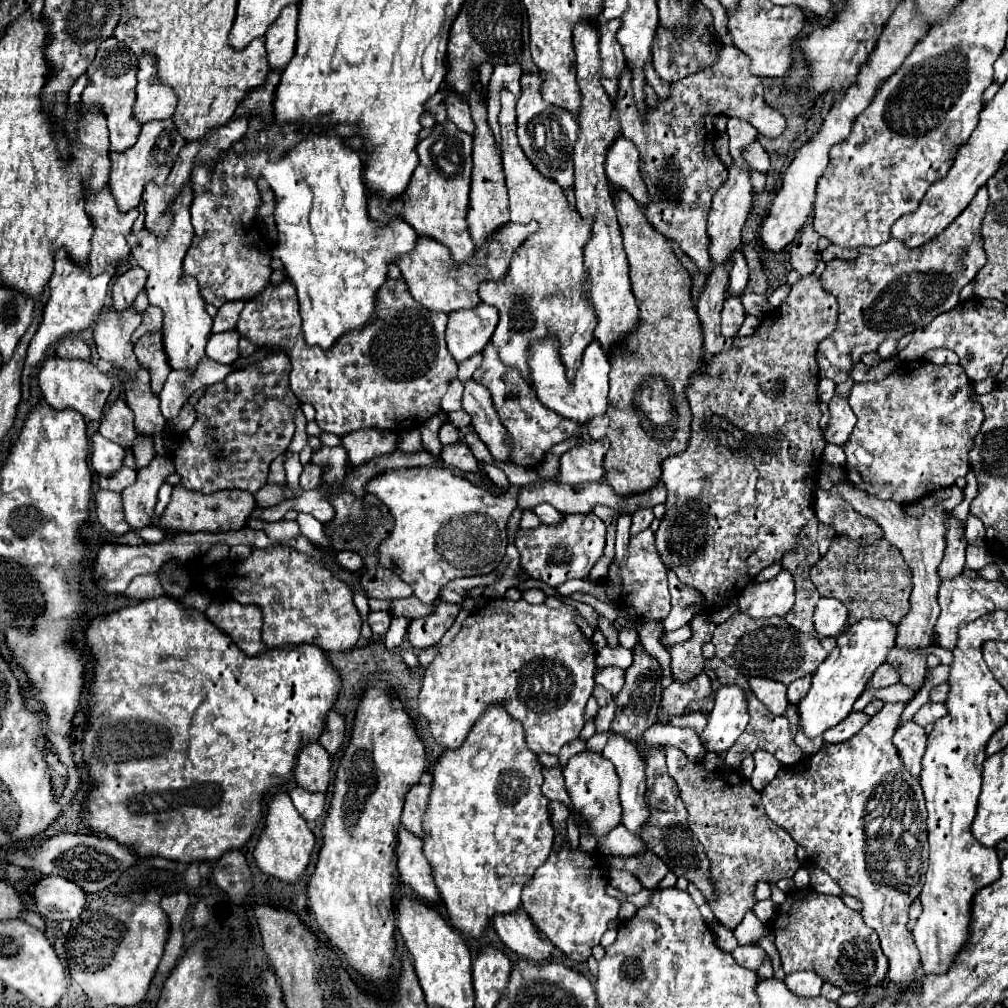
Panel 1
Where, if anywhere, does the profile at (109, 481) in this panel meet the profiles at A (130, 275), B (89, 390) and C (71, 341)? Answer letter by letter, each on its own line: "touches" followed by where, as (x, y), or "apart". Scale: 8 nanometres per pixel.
A: apart
B: apart
C: apart

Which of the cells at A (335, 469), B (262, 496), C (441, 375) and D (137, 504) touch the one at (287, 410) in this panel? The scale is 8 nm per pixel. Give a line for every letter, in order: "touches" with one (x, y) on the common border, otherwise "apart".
A: apart
B: touches (260, 488)
C: touches (289, 374)
D: touches (172, 463)

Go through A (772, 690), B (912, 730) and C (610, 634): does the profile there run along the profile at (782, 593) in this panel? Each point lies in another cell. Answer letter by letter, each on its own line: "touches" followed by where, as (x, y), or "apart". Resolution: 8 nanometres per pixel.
A: apart
B: apart
C: apart

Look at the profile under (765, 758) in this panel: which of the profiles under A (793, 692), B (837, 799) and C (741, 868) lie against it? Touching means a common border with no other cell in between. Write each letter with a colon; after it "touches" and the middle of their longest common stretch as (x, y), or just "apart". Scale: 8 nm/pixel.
A: apart
B: touches (771, 780)
C: touches (753, 786)

